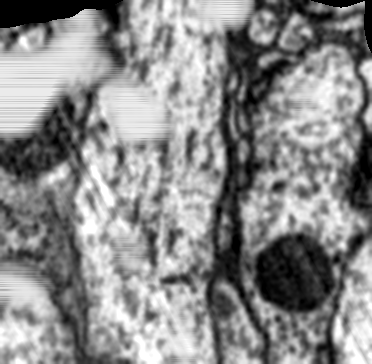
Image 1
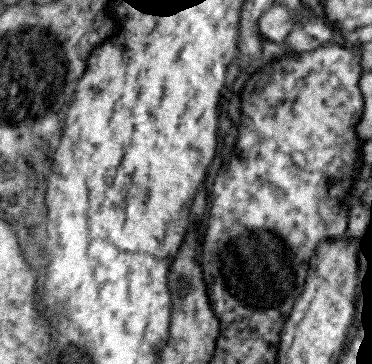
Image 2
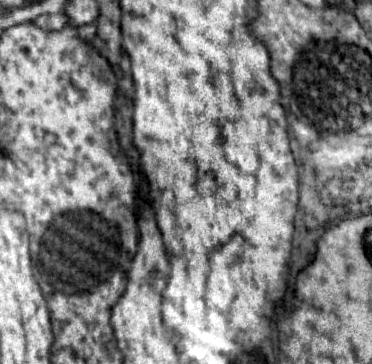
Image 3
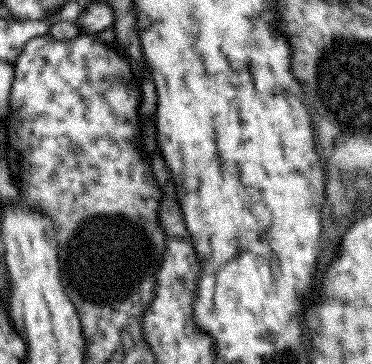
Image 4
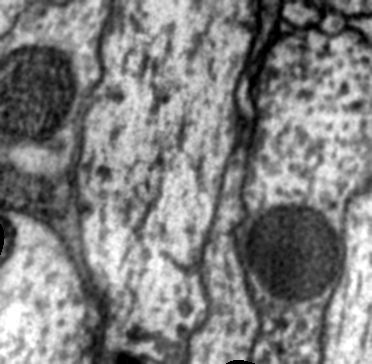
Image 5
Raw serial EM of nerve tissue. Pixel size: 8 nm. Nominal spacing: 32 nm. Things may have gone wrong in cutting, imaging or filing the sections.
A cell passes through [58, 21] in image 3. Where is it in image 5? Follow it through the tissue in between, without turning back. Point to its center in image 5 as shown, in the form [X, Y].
[333, 24]

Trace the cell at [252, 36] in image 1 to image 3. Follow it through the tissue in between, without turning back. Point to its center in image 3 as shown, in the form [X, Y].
[82, 9]

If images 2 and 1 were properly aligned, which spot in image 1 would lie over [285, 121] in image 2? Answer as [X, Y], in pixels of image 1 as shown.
[294, 124]

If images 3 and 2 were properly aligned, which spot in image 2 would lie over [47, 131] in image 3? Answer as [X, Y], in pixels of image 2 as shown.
[302, 152]

